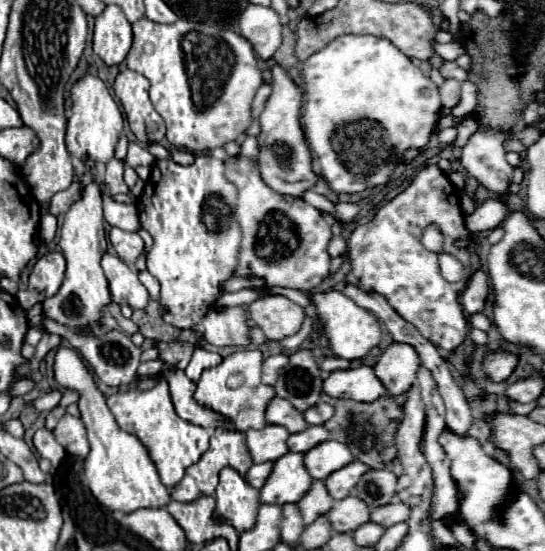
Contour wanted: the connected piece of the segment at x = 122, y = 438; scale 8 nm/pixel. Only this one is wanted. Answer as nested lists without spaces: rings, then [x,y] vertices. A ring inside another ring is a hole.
[[[58,347],[58,353],[56,353],[56,363],[54,363],[54,373],[56,373],[56,381],[66,387],[66,389],[74,389],[78,391],[82,397],[78,401],[78,407],[80,407],[80,413],[82,413],[82,421],[88,429],[88,441],[90,441],[90,453],[84,460],[83,477],[82,480],[85,486],[89,487],[92,495],[108,509],[114,509],[114,511],[120,511],[120,513],[134,513],[138,509],[162,509],[170,503],[170,493],[168,493],[168,487],[162,485],[160,481],[160,475],[152,463],[152,459],[148,457],[148,451],[144,449],[144,445],[138,441],[136,435],[132,433],[124,433],[118,425],[116,425],[116,419],[112,417],[108,405],[106,405],[106,397],[100,389],[96,389],[94,385],[94,379],[92,375],[88,373],[84,361],[78,357],[78,353],[74,349],[64,349],[64,347]]]

